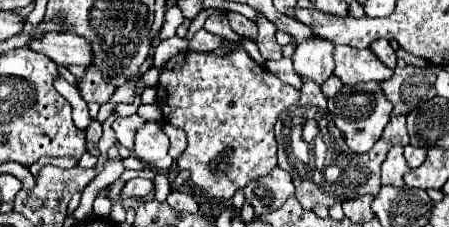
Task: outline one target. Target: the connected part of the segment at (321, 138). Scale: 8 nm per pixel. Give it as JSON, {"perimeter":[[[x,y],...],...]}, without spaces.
{"perimeter":[[[305,81],[301,87],[299,101],[279,115],[275,123],[275,139],[279,145],[277,165],[291,173],[295,197],[301,201],[305,209],[313,209],[315,203],[331,207],[335,203],[343,203],[361,195],[375,195],[381,187],[379,167],[385,161],[389,147],[409,145],[406,115],[398,115],[391,117],[381,139],[373,145],[373,149],[367,155],[349,153],[343,135],[337,131],[327,111],[327,97],[315,81]]]}

